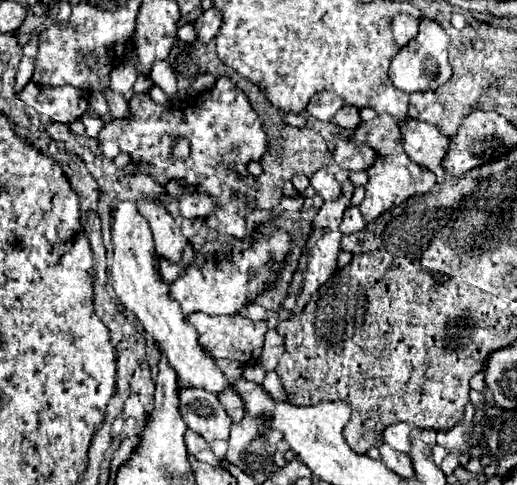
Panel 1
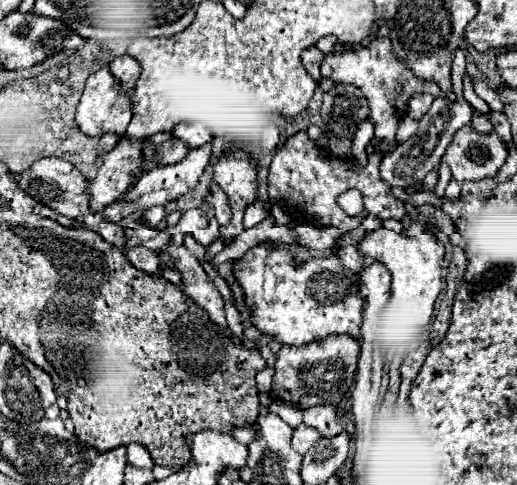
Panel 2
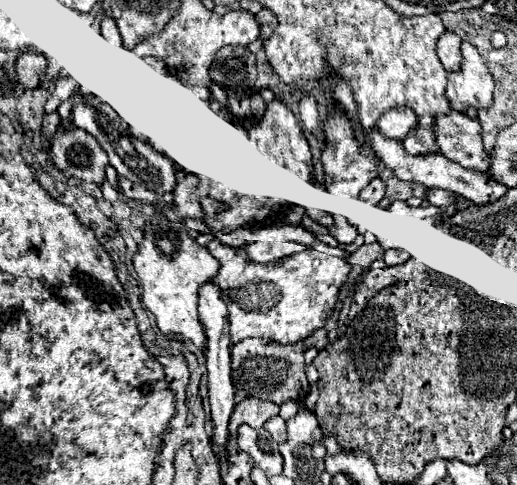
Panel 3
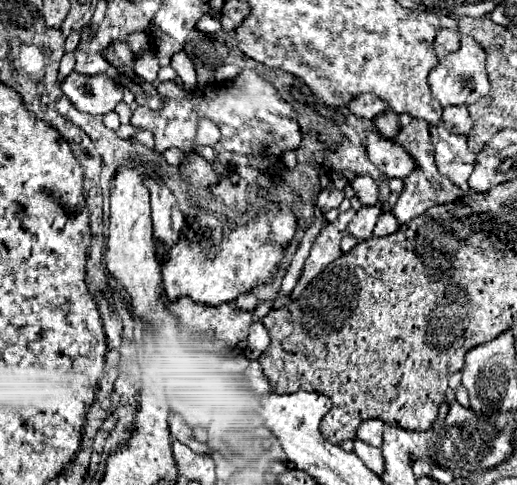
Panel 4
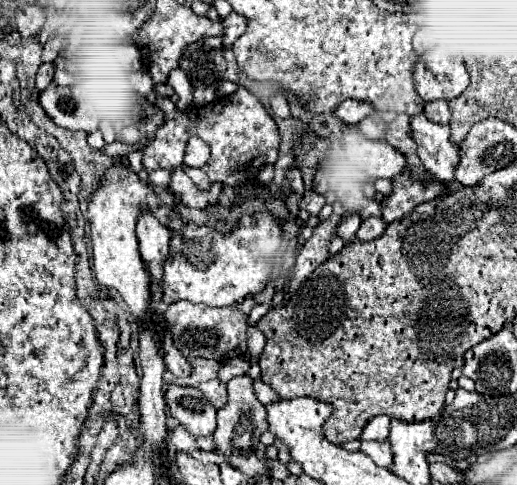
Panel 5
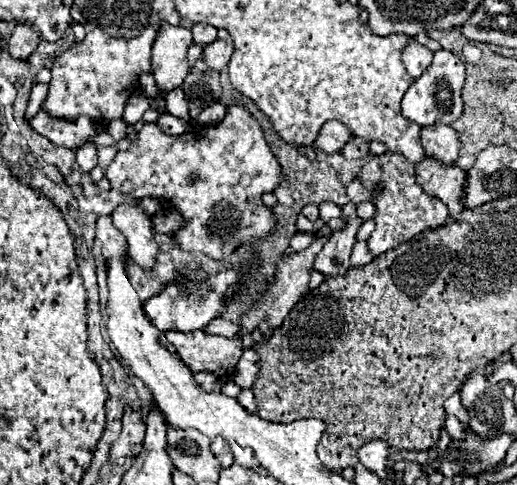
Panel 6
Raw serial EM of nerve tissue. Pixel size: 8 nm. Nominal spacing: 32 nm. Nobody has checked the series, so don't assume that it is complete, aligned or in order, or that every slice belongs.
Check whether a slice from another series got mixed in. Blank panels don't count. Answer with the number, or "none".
none

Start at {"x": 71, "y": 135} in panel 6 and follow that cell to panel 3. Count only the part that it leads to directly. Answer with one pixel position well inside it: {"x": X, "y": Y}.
{"x": 77, "y": 153}

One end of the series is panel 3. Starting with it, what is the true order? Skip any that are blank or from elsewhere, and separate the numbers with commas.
3, 2, 5, 4, 1, 6

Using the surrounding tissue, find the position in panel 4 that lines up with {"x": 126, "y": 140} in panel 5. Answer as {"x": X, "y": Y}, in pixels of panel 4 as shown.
{"x": 139, "y": 120}

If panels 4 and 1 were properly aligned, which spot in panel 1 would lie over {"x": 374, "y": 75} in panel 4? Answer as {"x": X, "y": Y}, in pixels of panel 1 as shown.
{"x": 336, "y": 73}

